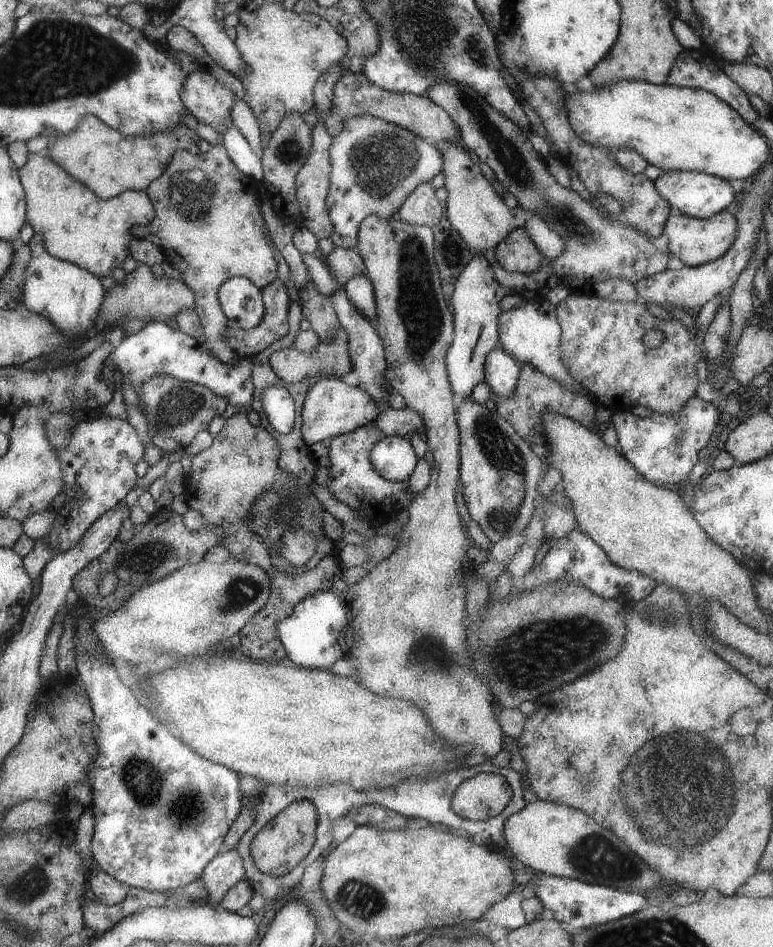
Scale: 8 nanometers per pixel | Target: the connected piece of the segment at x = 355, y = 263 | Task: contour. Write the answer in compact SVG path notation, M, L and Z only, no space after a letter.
M335 249L327 255L324 260L327 269L339 281L340 285L345 285L350 278L362 275L366 271L363 258L357 253L357 249Z

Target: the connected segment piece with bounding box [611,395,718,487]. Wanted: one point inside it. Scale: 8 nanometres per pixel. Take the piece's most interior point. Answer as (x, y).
(663, 448)

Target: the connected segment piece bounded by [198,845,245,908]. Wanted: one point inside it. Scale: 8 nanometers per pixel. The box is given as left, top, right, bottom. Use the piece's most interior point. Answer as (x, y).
(226, 870)

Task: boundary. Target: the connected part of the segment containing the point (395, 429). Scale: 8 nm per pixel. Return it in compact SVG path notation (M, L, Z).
M392 407L386 408L381 412L380 416L377 417L376 422L379 429L384 435L400 435L412 434L413 432L425 430L425 422L420 416L419 412L412 410L410 407L401 409L393 409Z

